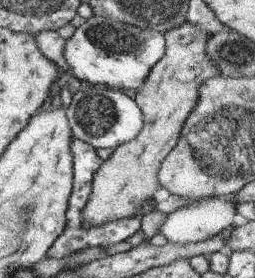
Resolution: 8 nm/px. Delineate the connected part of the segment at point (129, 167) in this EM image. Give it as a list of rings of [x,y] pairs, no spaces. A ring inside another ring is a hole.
[[[184,21],[182,25],[166,30],[163,33],[163,38],[165,48],[162,57],[150,68],[150,73],[146,75],[146,81],[135,92],[134,100],[140,111],[142,111],[142,119],[144,119],[142,129],[138,131],[134,139],[114,148],[110,156],[106,160],[102,160],[102,165],[96,169],[96,173],[92,176],[90,182],[90,197],[88,197],[86,205],[82,207],[82,217],[84,217],[86,225],[102,225],[106,221],[116,221],[116,219],[130,217],[132,214],[138,213],[138,209],[148,199],[152,199],[154,191],[159,189],[157,175],[160,164],[166,154],[176,145],[182,125],[184,125],[186,117],[190,115],[196,101],[198,101],[198,87],[206,79],[221,75],[218,67],[206,55],[208,33],[202,33],[198,27]]]

